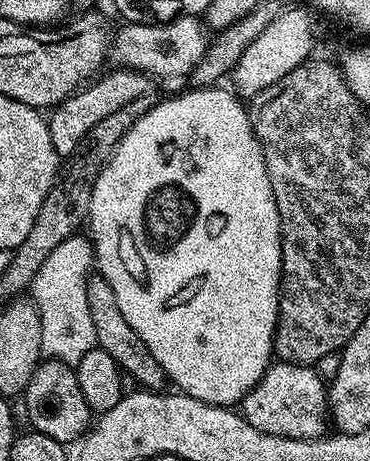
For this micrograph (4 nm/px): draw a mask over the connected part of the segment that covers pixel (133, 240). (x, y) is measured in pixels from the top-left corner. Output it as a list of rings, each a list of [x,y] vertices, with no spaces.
[[[220,86],[188,90],[174,99],[162,98],[150,111],[143,113],[135,125],[131,125],[95,181],[87,227],[93,230],[91,240],[96,270],[109,282],[111,289],[115,289],[115,297],[119,300],[123,317],[127,317],[127,325],[131,325],[131,329],[143,337],[143,345],[151,349],[155,361],[159,361],[164,369],[168,382],[174,383],[178,392],[199,401],[216,407],[232,408],[240,404],[264,376],[275,355],[273,334],[277,332],[277,309],[281,305],[281,218],[275,205],[265,158],[242,100],[228,90],[221,91]]]

